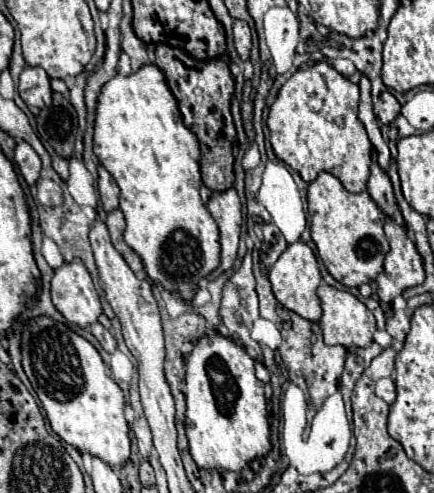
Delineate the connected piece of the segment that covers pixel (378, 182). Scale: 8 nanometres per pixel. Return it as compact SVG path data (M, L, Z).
M373 155L373 163L371 163L371 177L367 181L367 193L379 205L379 209L383 211L385 217L393 217L397 213L397 203L393 197L391 181L389 181L387 173L381 173L381 167L375 161L375 155Z

